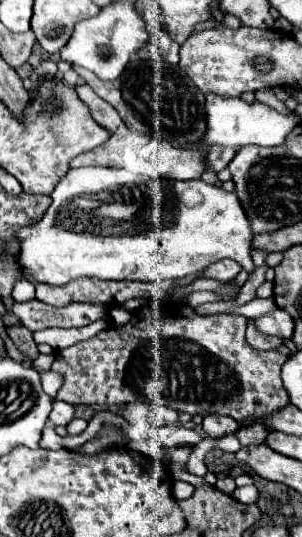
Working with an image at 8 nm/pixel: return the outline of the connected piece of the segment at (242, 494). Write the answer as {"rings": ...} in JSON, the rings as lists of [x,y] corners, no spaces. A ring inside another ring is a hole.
{"rings":[[[255,486],[235,488],[233,498],[235,498],[235,500],[239,500],[239,502],[243,502],[243,504],[253,504],[253,502],[257,502],[257,498],[259,498],[259,490],[257,490]]]}

